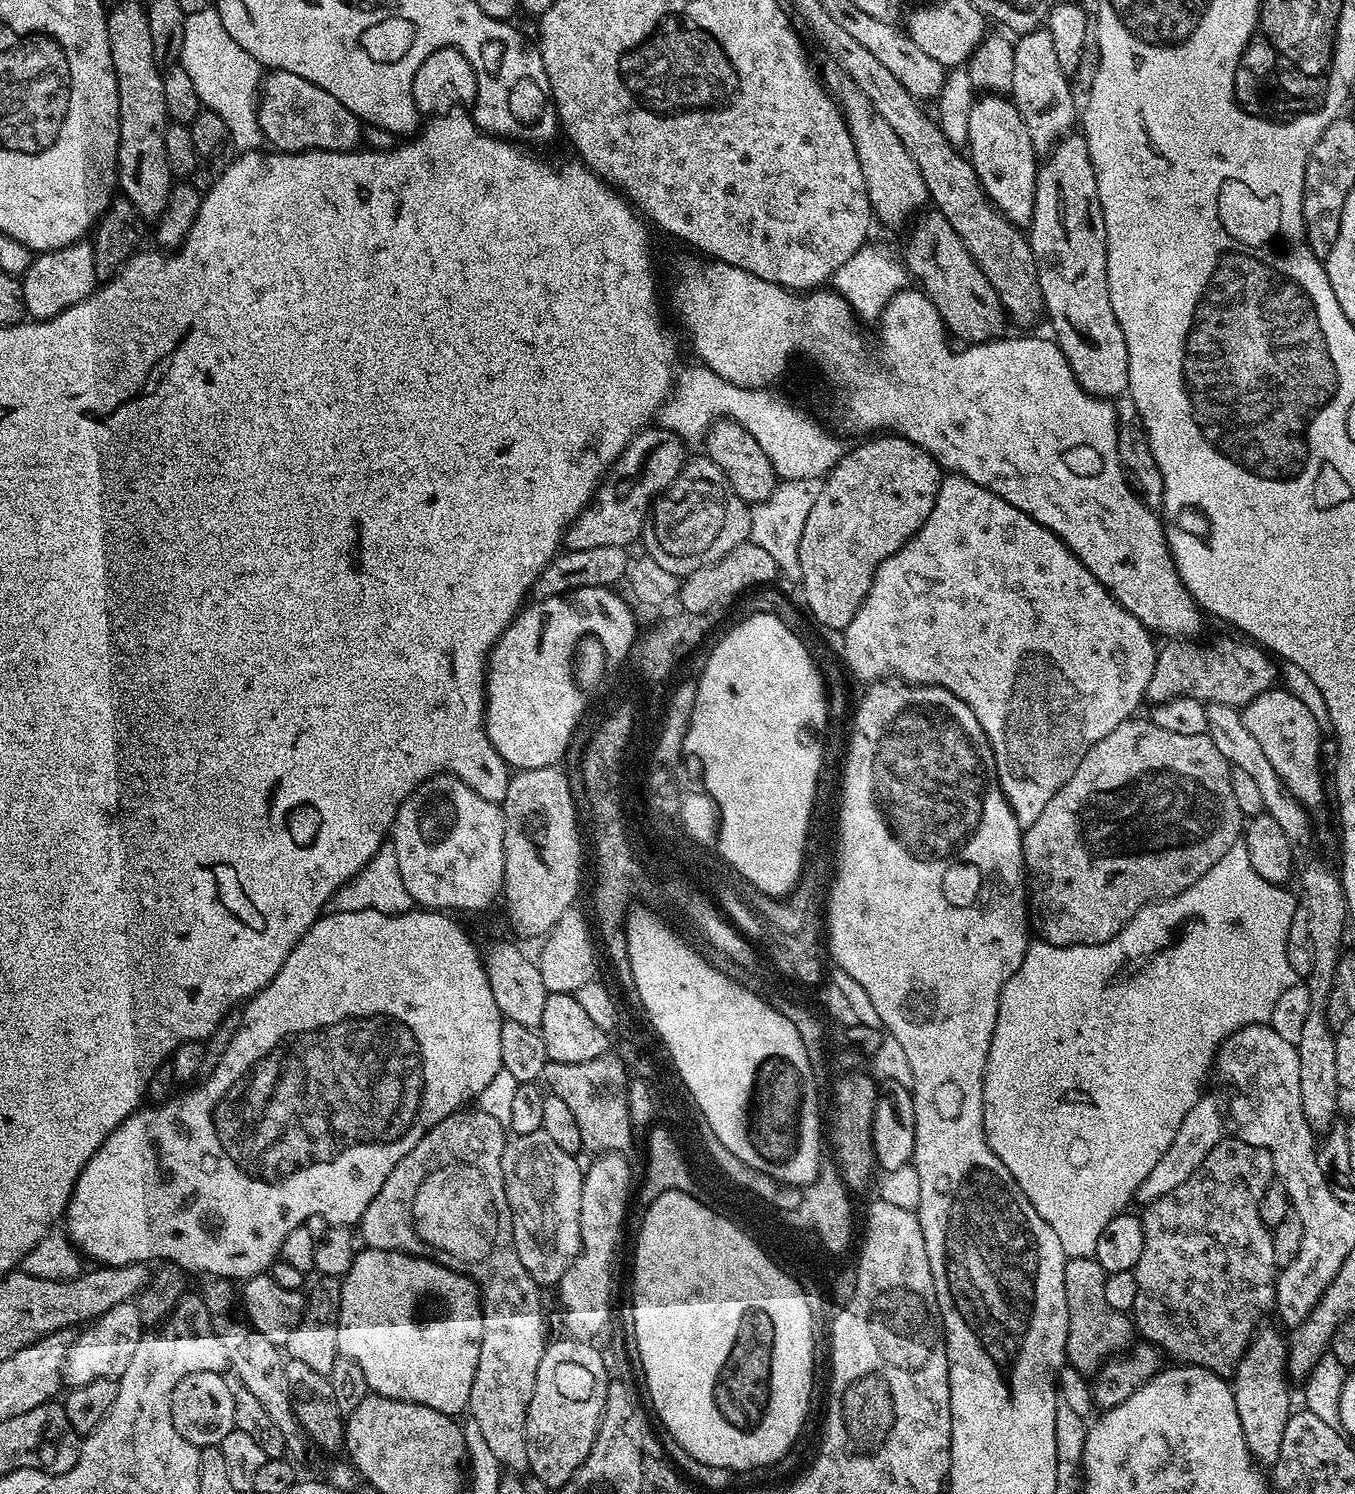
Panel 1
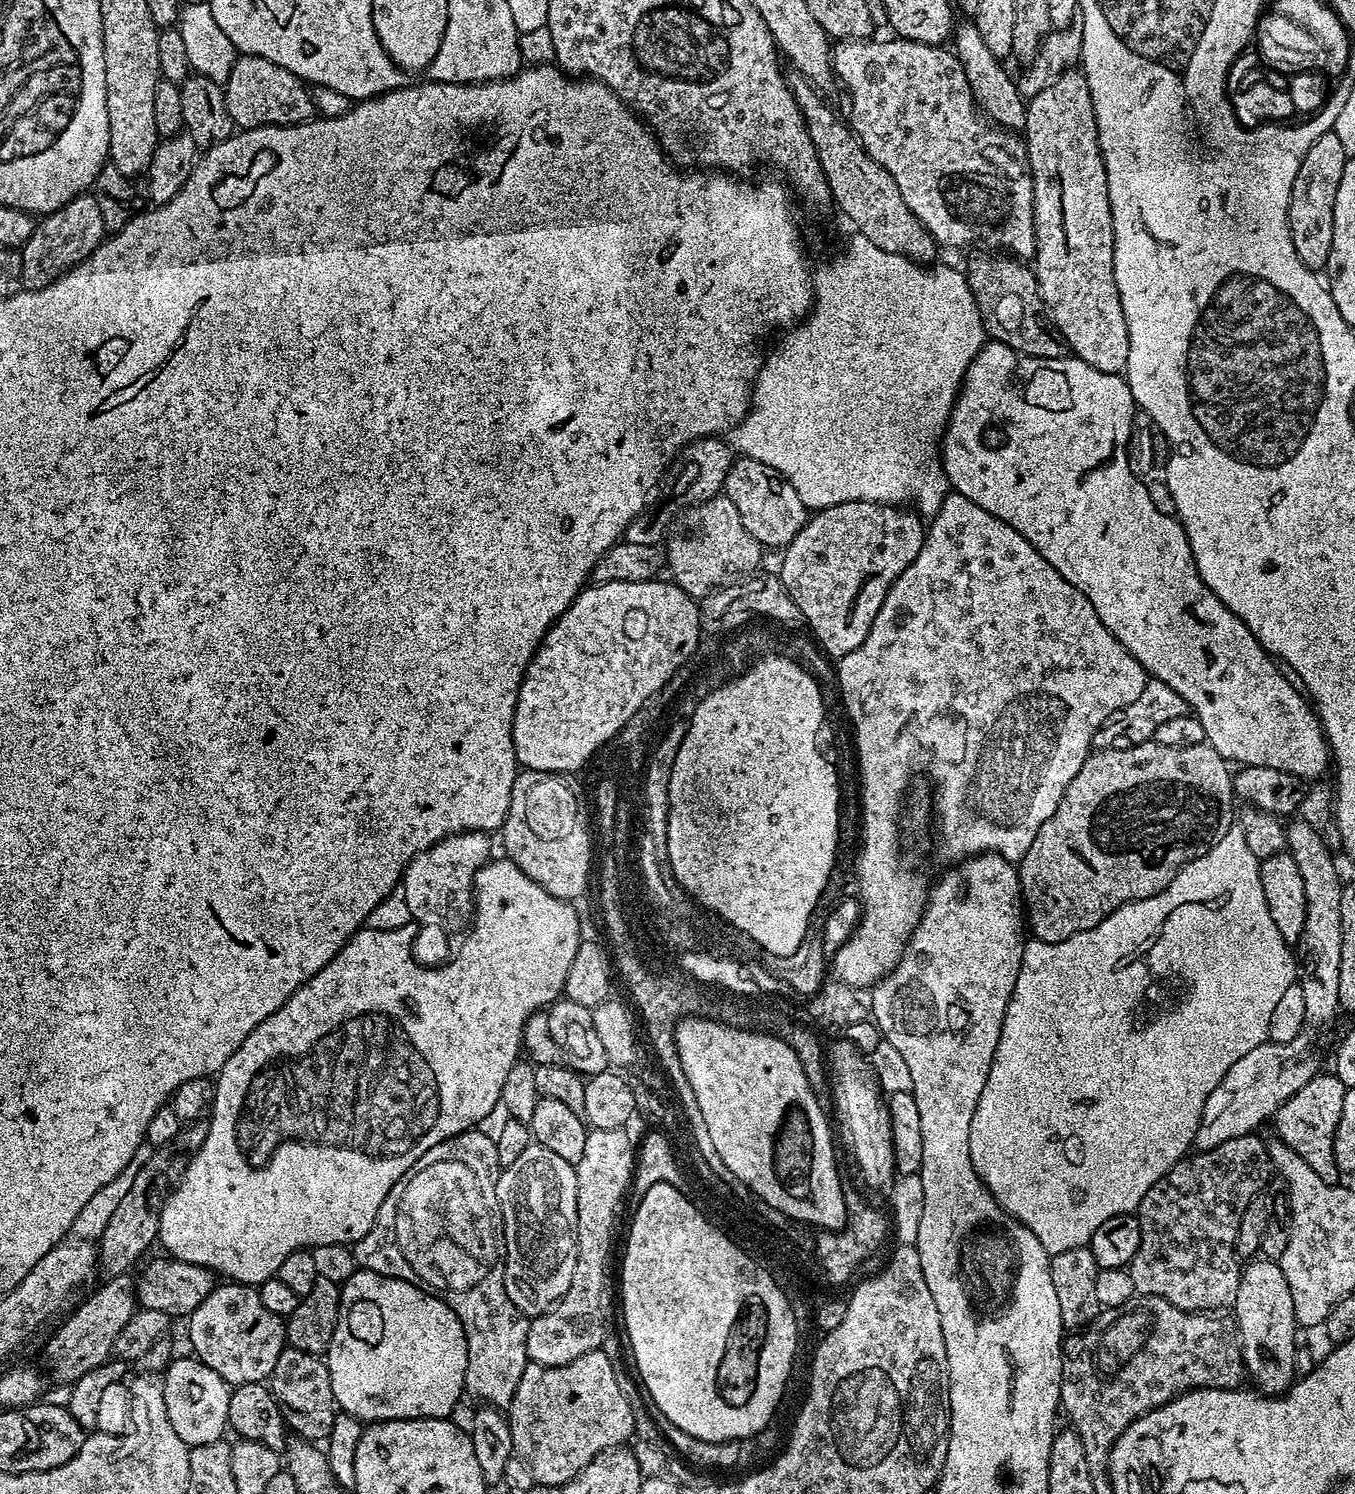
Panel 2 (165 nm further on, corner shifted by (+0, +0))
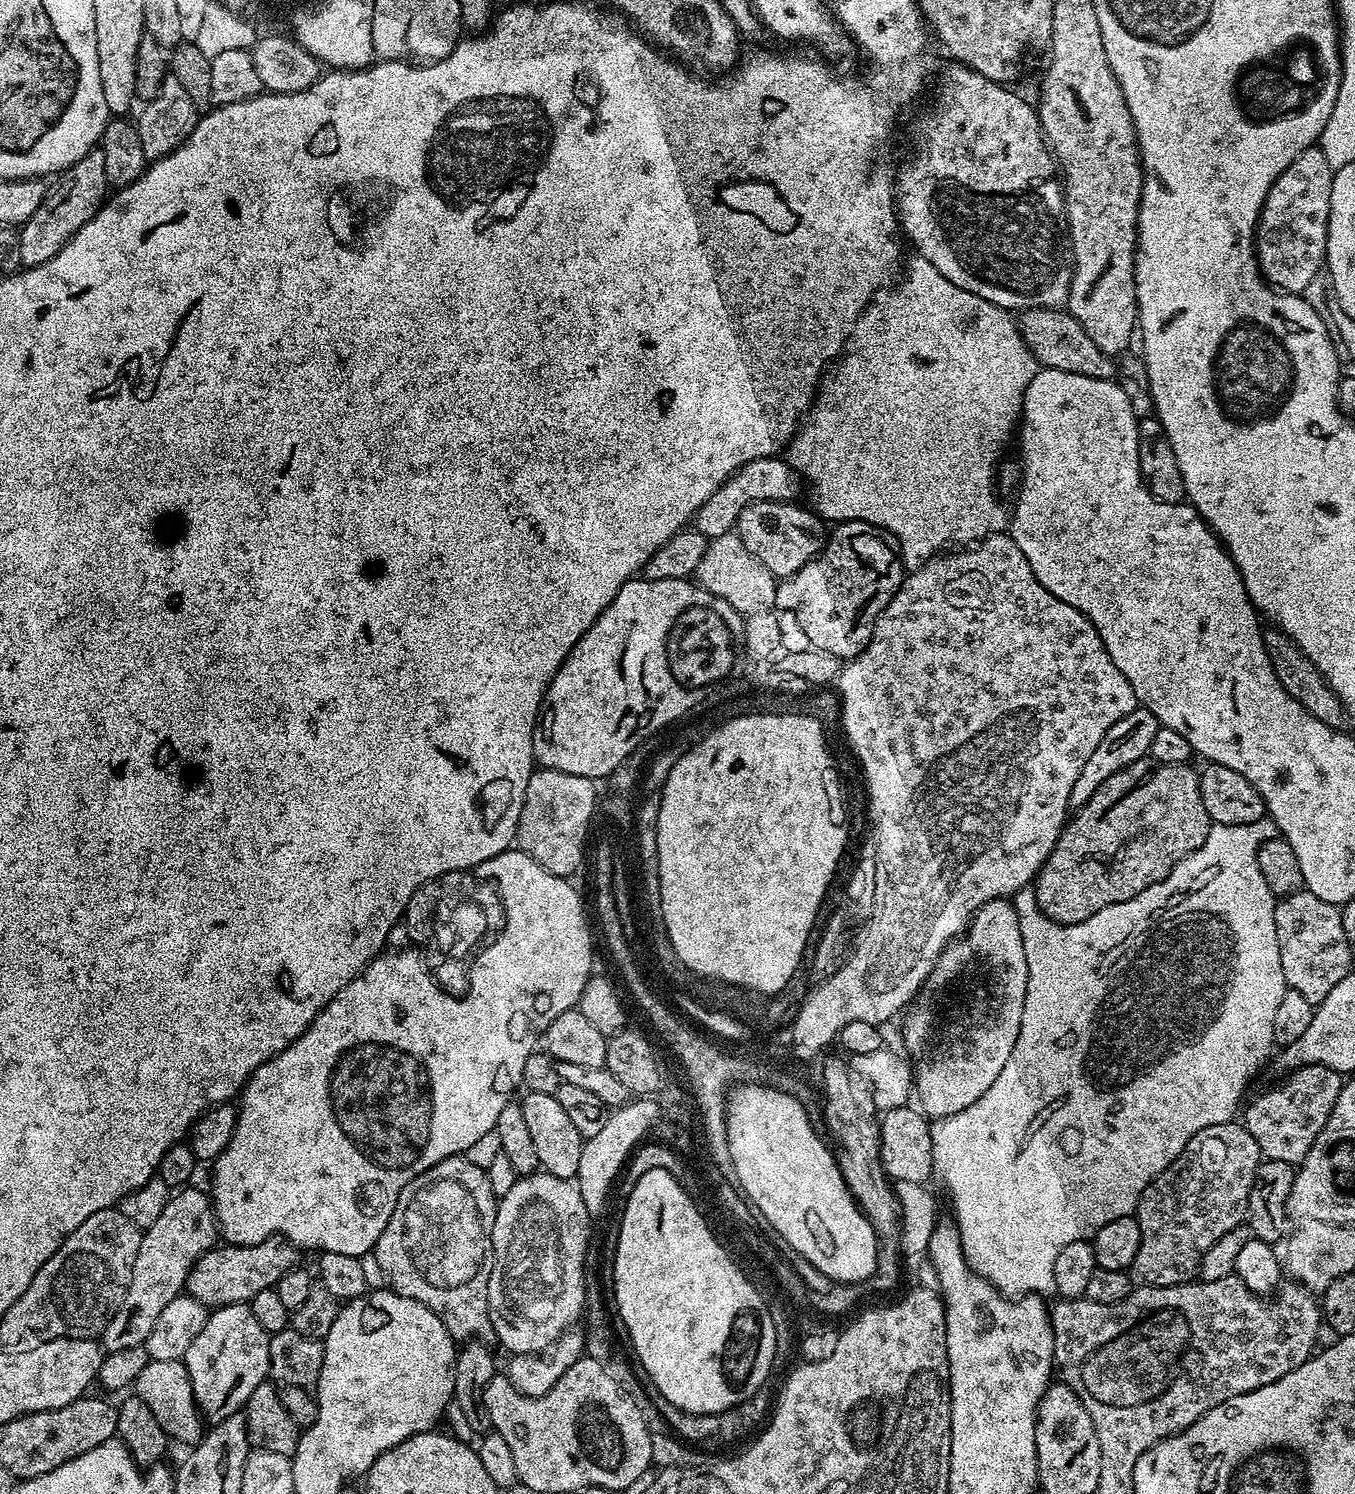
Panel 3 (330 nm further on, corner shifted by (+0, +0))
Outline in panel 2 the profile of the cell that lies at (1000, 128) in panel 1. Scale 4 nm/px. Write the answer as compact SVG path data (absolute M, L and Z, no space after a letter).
M974 22L968 24L957 23L954 28L954 51L964 66L964 73L972 91L972 98L976 107L993 125L1005 130L1020 130L1024 126L1026 111L1025 97L1021 96L1017 81L1012 80L1010 73L1004 69L1005 65L996 59L994 54L982 42L982 34L978 34L978 26Z

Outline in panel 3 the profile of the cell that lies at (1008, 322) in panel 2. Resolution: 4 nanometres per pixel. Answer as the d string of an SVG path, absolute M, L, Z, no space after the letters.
M1025 308L1018 316L1020 337L1034 354L1040 368L1066 370L1070 374L1086 374L1086 378L1113 379L1117 374L1113 357L1107 356L1090 339L1090 334L1067 310L1054 308Z

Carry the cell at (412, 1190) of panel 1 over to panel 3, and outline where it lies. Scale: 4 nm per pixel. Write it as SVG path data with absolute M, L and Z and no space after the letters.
M463 1155L451 1156L434 1166L430 1166L430 1170L418 1174L418 1178L411 1180L400 1191L398 1194L398 1202L390 1214L390 1222L386 1222L386 1230L382 1230L382 1234L378 1238L374 1249L378 1266L382 1266L385 1281L390 1285L391 1291L396 1292L400 1296L414 1298L418 1302L422 1302L422 1306L429 1308L442 1321L446 1326L446 1330L452 1336L452 1339L457 1342L467 1342L477 1338L484 1338L484 1335L489 1335L492 1332L492 1317L488 1314L488 1287L490 1286L490 1274L492 1273L492 1263L494 1262L492 1231L494 1230L497 1203L498 1198L494 1194L494 1190L490 1190L490 1178L488 1177L487 1171L478 1166L474 1166L474 1162L470 1162Z

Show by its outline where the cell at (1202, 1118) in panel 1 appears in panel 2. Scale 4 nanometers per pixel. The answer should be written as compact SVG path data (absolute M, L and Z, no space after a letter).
M1301 1034L1294 1042L1285 1044L1265 1042L1254 1046L1250 1054L1240 1054L1238 1062L1226 1070L1222 1082L1218 1082L1210 1098L1206 1098L1195 1147L1205 1152L1214 1150L1214 1146L1222 1146L1222 1142L1230 1142L1230 1138L1253 1135L1267 1116L1268 1119L1275 1117L1279 1108L1316 1075L1316 1056L1312 1053L1312 1040L1308 1034Z

